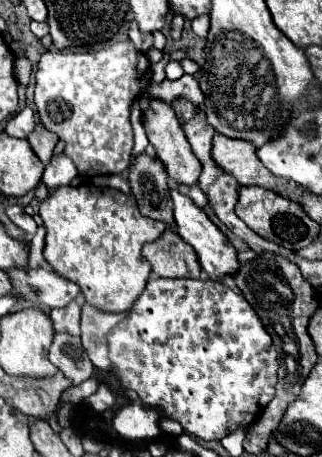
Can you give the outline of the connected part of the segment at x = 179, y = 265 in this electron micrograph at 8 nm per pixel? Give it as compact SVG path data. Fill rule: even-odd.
M166 229L158 239L146 243L142 247L142 255L150 261L152 271L158 277L198 279L202 275L194 249L172 229Z

